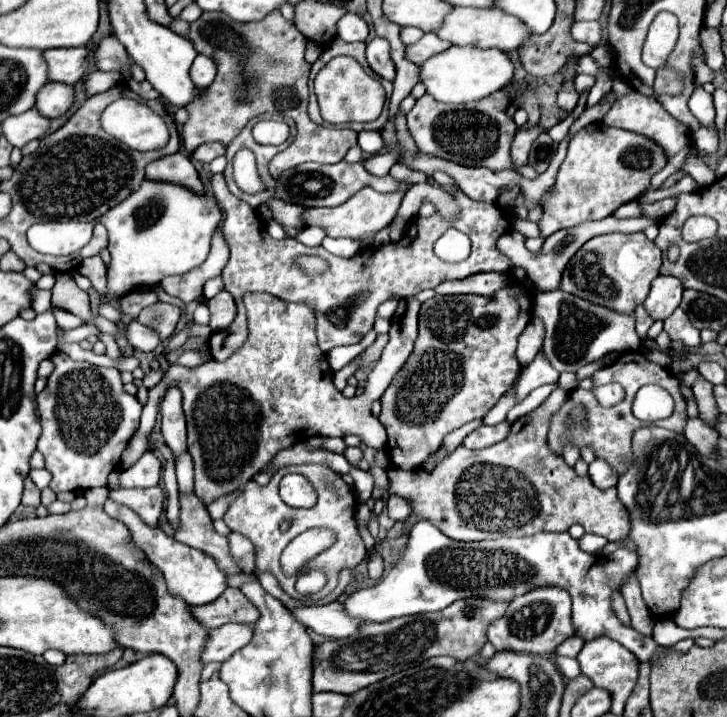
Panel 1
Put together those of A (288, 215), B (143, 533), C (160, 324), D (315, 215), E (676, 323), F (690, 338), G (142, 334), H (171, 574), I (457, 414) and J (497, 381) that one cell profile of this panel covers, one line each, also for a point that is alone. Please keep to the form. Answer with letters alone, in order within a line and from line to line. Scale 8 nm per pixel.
A
B H
C
D
E F
G
I J

